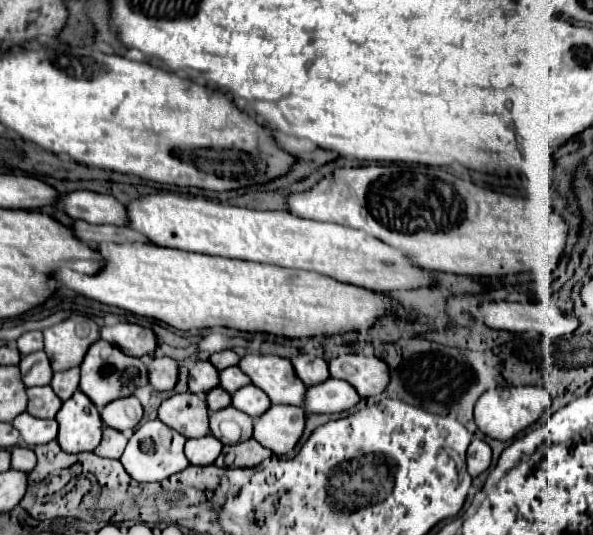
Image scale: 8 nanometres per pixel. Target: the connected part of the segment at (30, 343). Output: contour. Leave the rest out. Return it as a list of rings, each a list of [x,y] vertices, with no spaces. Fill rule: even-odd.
[[[26,331],[20,335],[18,339],[18,351],[20,355],[28,355],[32,351],[40,351],[44,347],[44,341],[42,341],[42,331]]]

